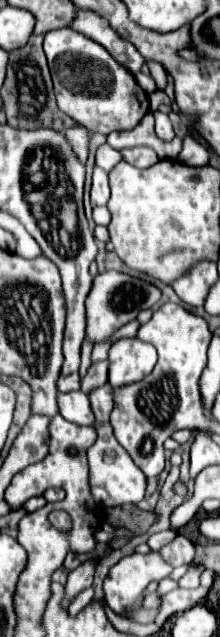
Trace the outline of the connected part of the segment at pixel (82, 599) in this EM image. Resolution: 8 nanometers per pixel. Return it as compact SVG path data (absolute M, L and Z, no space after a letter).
M88 588L88 590L84 590L82 594L78 594L74 600L72 600L72 604L70 604L70 608L68 608L68 612L70 612L70 616L76 616L84 606L88 606L90 604L90 600L92 600L92 588Z

